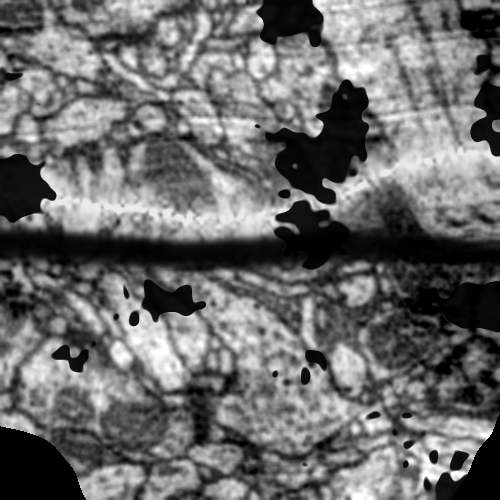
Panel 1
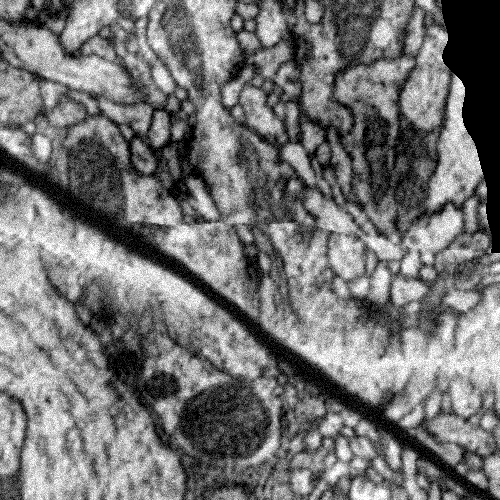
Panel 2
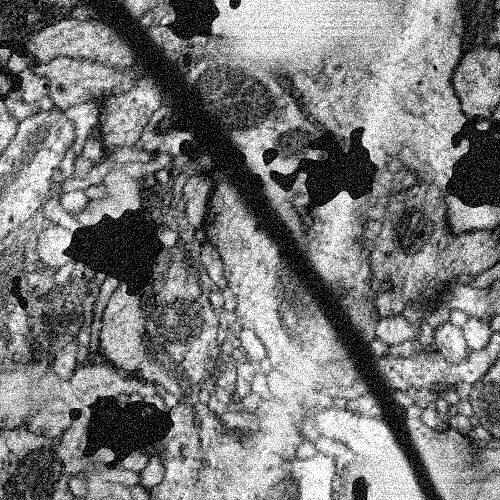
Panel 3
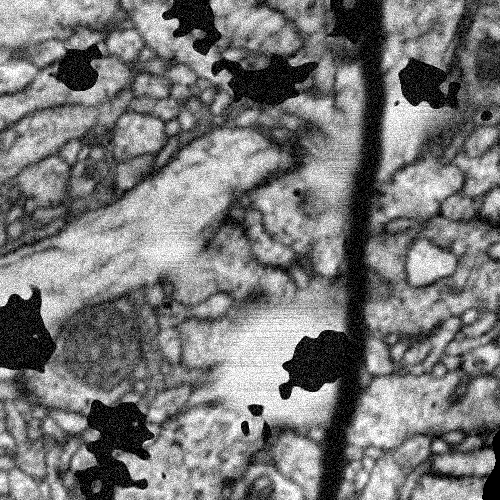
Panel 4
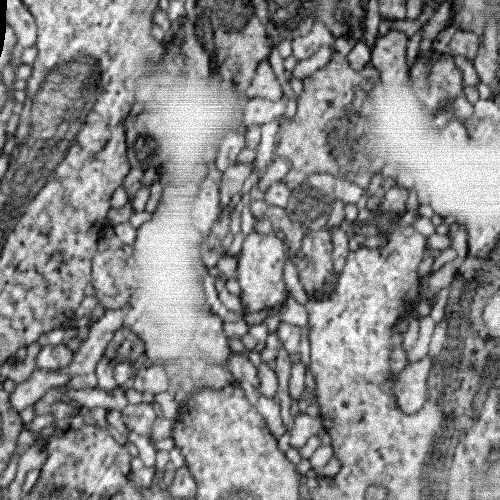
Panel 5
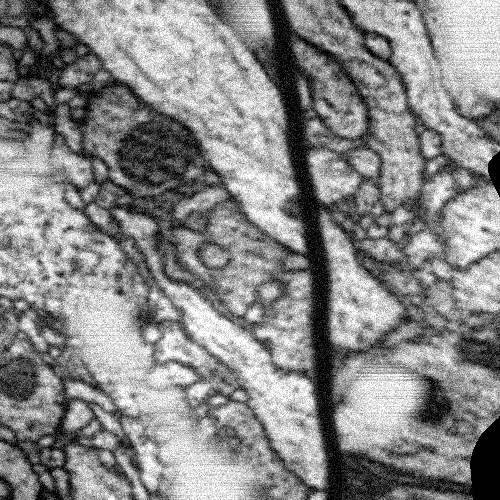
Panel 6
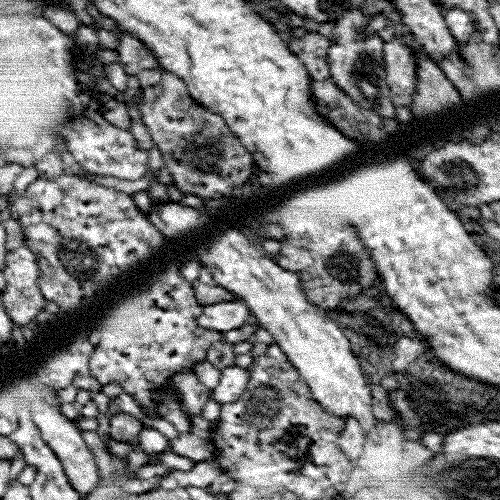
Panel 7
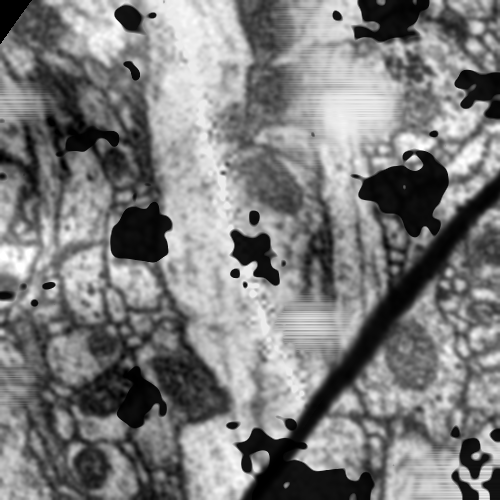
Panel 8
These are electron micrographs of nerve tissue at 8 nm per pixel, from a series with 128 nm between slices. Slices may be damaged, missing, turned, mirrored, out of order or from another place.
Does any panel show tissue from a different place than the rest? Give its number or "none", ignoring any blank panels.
5

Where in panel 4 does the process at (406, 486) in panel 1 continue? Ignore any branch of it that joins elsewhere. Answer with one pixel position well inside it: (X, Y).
(43, 55)

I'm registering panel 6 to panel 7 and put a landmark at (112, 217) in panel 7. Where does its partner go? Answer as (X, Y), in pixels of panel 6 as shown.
(51, 205)

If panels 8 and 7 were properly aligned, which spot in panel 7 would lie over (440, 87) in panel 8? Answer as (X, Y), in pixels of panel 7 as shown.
(255, 438)

